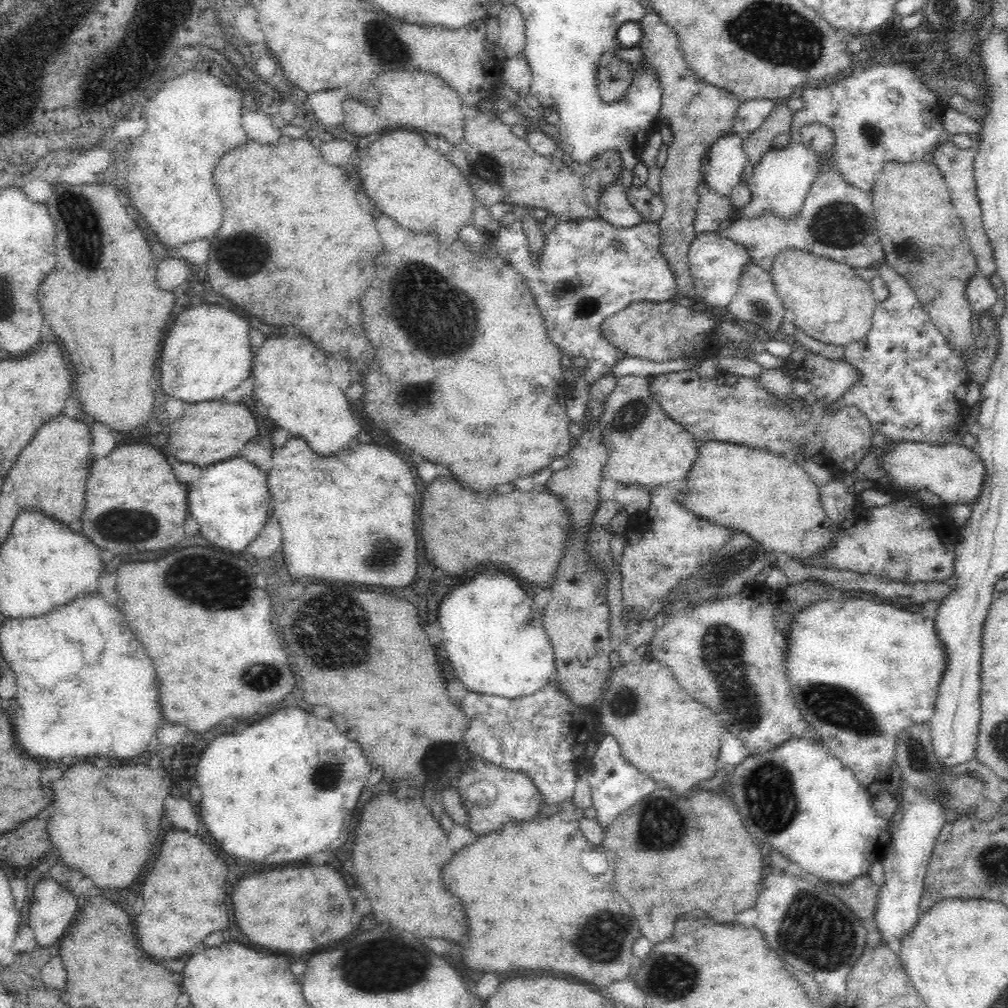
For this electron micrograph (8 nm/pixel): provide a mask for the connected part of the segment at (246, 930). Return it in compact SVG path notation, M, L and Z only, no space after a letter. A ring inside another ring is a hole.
M282 866L242 878L234 886L232 902L236 922L250 942L270 950L290 950L292 956L336 942L360 924L342 876L330 866Z

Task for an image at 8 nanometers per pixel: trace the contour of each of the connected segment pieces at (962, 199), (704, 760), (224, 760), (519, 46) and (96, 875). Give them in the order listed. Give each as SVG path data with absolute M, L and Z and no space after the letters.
M952 140L938 144L938 147L929 155L930 162L933 162L943 174L948 190L951 192L952 206L956 208L957 215L965 228L967 242L972 254L977 260L977 270L982 275L990 277L997 270L993 248L990 239L985 234L982 218L982 209L976 196L976 181L974 172L974 161L976 148L960 149L954 145Z
M636 657L627 664L617 665L609 680L610 688L602 702L602 732L618 739L624 758L646 776L656 782L664 782L678 796L690 794L698 786L696 782L704 782L714 776L723 724L710 708L688 698L670 668L652 659Z
M282 708L250 724L240 734L224 732L202 752L196 784L202 790L200 818L220 848L248 862L278 866L298 864L322 850L338 850L350 836L356 804L370 776L370 764L358 742L352 742L330 720L318 720L300 708Z
M514 3L504 5L499 12L499 48L504 50L504 58L513 59L522 55L525 49L525 32L522 13Z
M92 762L70 766L62 778L51 782L54 814L47 821L47 831L60 861L68 868L80 870L102 890L122 890L136 882L142 866L152 856L152 844L158 838L164 800L170 790L170 776L164 768L152 770L144 764L122 764L98 768Z

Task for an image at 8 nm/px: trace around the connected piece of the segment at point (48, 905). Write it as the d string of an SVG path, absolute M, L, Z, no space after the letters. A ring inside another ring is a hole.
M45 877L36 884L30 905L29 926L38 948L56 944L79 913L79 902L68 887Z

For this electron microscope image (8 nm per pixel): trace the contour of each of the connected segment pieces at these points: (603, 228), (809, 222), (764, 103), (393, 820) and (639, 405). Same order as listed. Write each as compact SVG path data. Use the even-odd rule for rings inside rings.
M600 216L562 220L548 234L544 234L542 252L536 256L530 252L526 235L522 230L522 221L518 218L511 225L500 228L498 234L489 241L484 240L473 224L466 225L459 236L460 241L472 244L480 252L486 252L486 256L498 255L522 277L522 283L528 285L534 297L534 303L542 313L547 338L567 360L573 356L584 357L587 360L585 371L586 382L589 385L594 384L604 373L610 372L618 362L616 348L603 338L601 325L604 320L624 310L632 302L638 300L662 302L679 295L674 273L661 251L659 223L642 221L628 228L618 228Z
M824 167L823 171L816 175L815 183L812 183L802 210L795 219L784 221L782 217L770 213L749 219L734 216L722 222L715 233L734 241L736 244L742 245L749 252L752 262L762 267L766 272L770 272L772 263L778 254L788 249L814 253L820 257L829 258L853 267L872 269L872 266L885 262L882 243L880 243L878 236L871 195L860 191L854 185L850 185L848 181L844 180L844 177L840 178L840 172L832 171L832 167Z
M749 100L739 104L736 113L736 124L729 132L720 134L724 135L740 135L746 136L748 133L754 132L764 124L766 117L774 109L774 103L771 100Z
M378 794L364 806L354 836L352 862L354 876L364 888L378 922L422 938L436 936L460 944L468 940L464 908L458 908L462 906L460 900L442 884L442 866L450 860L448 839L422 798L398 800L394 794Z
M622 376L615 392L608 395L598 428L608 452L602 477L620 485L648 489L684 481L698 458L696 438L672 420L649 392L651 380L642 376Z

